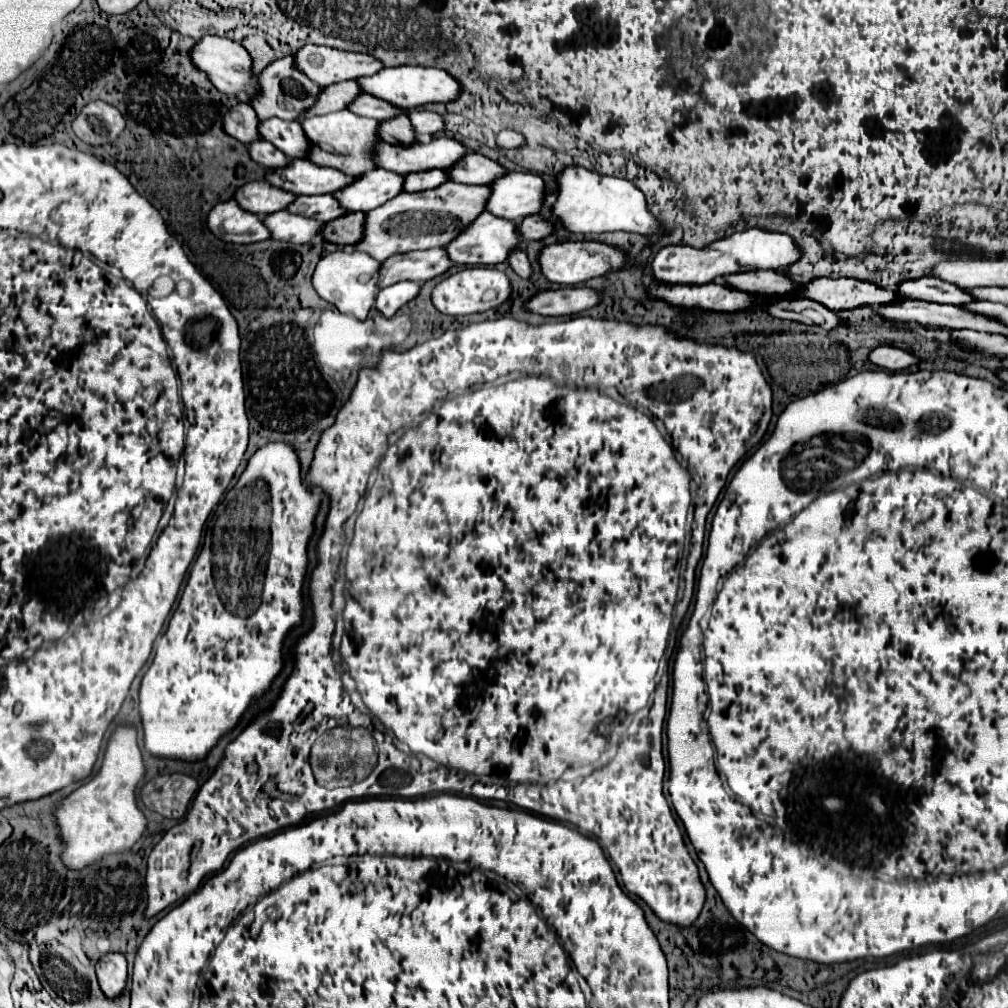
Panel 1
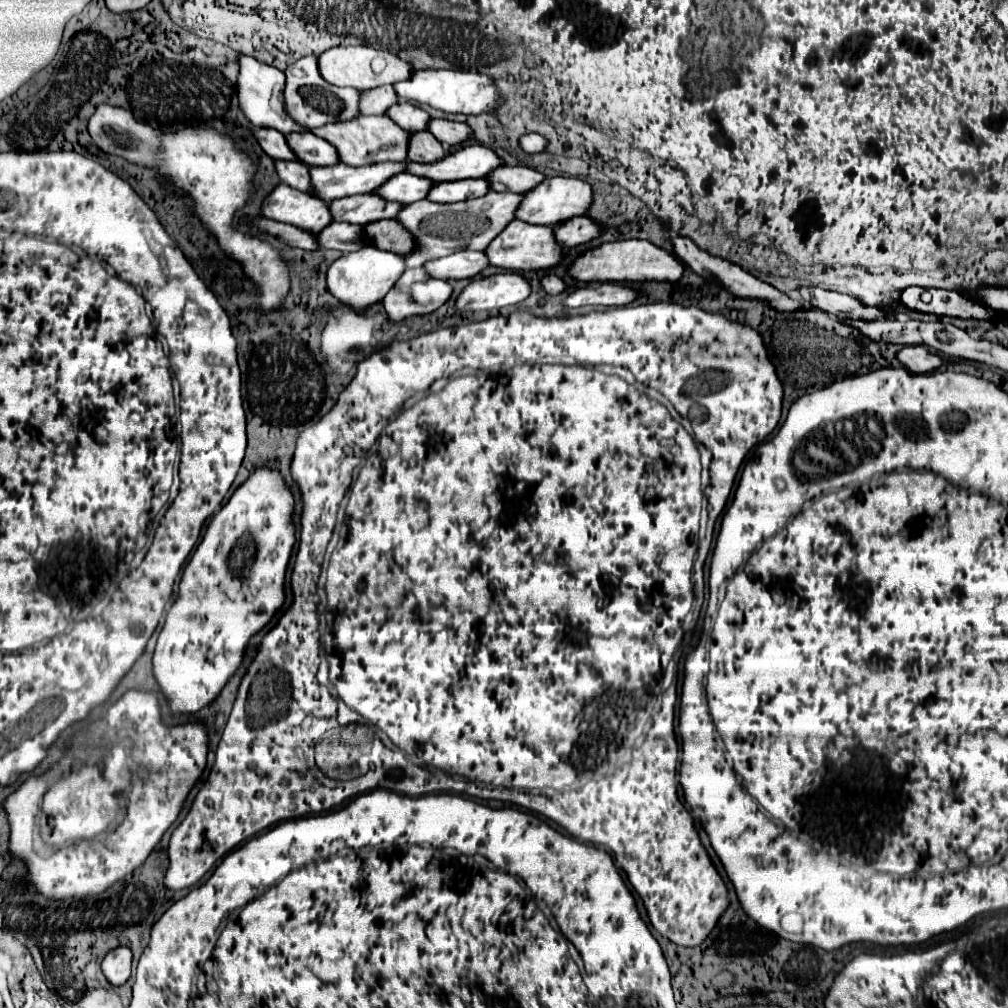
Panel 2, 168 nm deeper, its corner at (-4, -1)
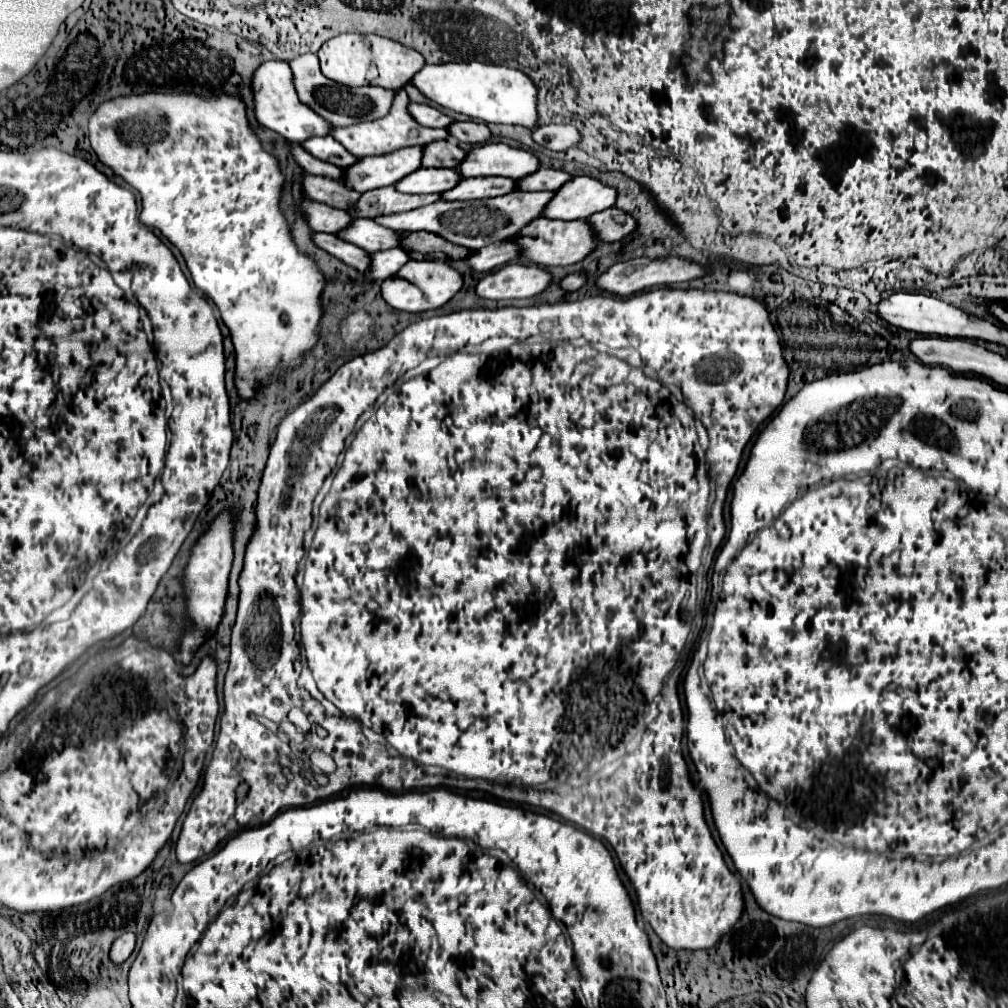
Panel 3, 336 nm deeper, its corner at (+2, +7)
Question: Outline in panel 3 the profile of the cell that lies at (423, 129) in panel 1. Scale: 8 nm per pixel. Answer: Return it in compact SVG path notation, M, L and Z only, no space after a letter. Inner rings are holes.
M457 121L453 123L453 127L449 127L449 133L459 139L461 143L473 143L473 145L481 145L487 143L491 139L491 129L485 123L475 123L475 121Z

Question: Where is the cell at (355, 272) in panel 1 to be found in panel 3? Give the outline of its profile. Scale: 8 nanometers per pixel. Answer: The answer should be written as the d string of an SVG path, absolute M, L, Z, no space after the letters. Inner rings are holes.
M393 249L393 251L377 251L377 253L371 253L371 259L373 259L373 269L369 269L369 275L365 275L369 281L383 281L383 279L389 279L393 275L397 275L397 271L407 263L411 261L409 253L405 249Z

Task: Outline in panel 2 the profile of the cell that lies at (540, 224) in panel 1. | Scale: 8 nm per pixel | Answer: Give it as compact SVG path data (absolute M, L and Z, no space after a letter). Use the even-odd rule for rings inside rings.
M573 217L573 219L557 223L553 227L553 233L555 233L555 239L563 247L575 247L575 245L587 243L593 237L597 237L599 235L599 227L587 217Z

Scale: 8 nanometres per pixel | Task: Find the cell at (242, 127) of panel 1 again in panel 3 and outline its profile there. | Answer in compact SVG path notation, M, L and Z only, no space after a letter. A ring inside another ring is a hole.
M291 145L291 151L293 151L293 157L295 161L311 175L321 175L321 177L329 177L329 179L335 179L335 181L341 181L345 177L345 171L341 167L335 167L335 165L329 165L321 159L315 159L311 153L307 153L303 147L299 145Z

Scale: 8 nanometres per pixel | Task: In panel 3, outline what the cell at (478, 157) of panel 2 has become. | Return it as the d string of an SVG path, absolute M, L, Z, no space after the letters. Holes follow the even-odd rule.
M485 143L477 145L471 153L467 153L465 163L461 163L459 171L465 177L509 177L523 179L535 171L539 171L541 161L525 149L515 149L505 143Z

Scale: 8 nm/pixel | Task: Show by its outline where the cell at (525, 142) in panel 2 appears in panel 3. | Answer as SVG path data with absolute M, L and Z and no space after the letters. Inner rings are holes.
M541 125L537 131L533 131L533 141L551 149L551 151L565 151L569 147L575 147L581 141L581 133L575 125Z

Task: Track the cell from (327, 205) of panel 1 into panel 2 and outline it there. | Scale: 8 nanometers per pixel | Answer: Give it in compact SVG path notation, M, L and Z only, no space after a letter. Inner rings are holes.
M351 195L343 199L335 199L329 203L329 211L333 221L345 221L355 225L365 225L379 219L395 219L401 203L391 203L379 199L379 195Z

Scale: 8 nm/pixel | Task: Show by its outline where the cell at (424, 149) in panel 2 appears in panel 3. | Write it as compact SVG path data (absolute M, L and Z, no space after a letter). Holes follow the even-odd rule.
M453 141L429 143L423 149L423 167L457 169L463 159L465 159L465 151Z

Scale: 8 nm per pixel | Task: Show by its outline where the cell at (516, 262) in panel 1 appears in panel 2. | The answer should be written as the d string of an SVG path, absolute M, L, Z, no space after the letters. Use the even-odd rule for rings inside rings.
M543 275L541 277L541 287L549 293L549 295L557 295L557 293L561 293L563 289L565 289L565 283L563 283L563 279L559 279L557 275Z

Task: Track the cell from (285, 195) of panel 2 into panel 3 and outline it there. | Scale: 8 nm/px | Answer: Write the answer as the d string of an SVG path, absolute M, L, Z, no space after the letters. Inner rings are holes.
M303 201L303 211L305 217L311 225L313 231L317 233L331 233L337 235L339 231L347 229L353 223L353 217L347 211L339 211L339 209L329 209L323 203L317 201Z

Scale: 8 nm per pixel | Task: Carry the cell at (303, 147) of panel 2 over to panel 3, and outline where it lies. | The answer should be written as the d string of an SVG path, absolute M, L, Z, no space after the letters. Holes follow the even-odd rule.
M333 137L329 139L309 139L309 143L303 143L303 149L309 151L313 157L333 163L341 169L351 167L353 163L357 163L359 159L355 155L351 155L341 143L337 143Z

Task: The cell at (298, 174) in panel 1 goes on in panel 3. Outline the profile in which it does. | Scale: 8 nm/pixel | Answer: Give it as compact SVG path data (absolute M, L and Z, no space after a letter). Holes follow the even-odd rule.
M403 147L401 151L393 151L389 155L361 159L361 163L345 169L345 185L361 193L377 187L395 185L405 175L421 167L421 157L423 147Z

